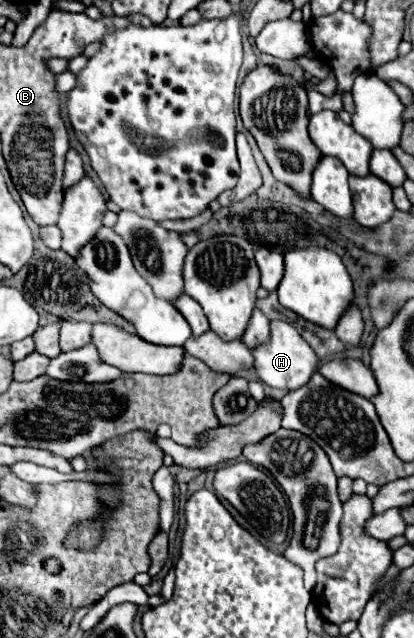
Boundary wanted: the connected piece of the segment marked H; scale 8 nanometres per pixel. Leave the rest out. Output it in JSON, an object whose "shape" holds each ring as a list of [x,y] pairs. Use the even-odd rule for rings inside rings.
{"shape":[[[272,321],[272,339],[268,345],[254,349],[254,369],[258,373],[258,379],[270,387],[276,389],[284,389],[284,391],[296,391],[300,387],[304,387],[312,373],[316,371],[320,359],[314,353],[314,349],[300,337],[300,333],[284,321]]]}

